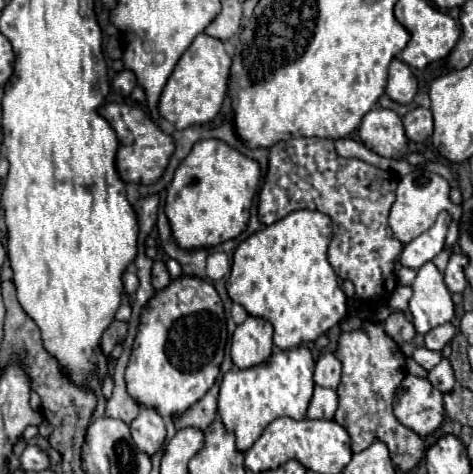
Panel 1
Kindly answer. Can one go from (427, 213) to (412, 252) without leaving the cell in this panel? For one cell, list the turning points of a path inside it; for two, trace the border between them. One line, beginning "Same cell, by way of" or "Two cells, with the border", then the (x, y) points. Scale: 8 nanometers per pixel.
Two cells, with the border (404, 246), (419, 237), (421, 233), (428, 231), (442, 212), (449, 212)

